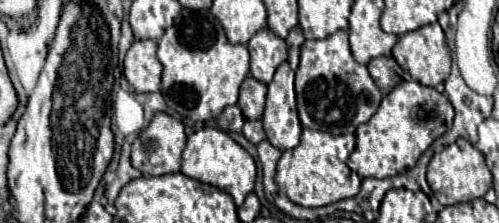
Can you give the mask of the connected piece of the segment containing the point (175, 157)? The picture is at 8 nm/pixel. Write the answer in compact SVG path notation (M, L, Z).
M155 113L149 127L131 145L131 165L143 175L177 173L185 141L181 121L167 113Z

